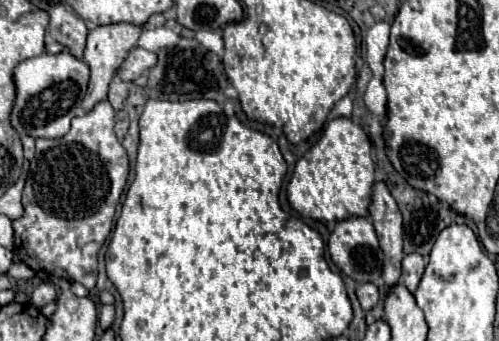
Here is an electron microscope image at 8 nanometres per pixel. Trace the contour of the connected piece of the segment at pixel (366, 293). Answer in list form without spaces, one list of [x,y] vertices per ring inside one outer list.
[[[362,283],[362,285],[358,285],[356,295],[358,295],[358,301],[360,301],[360,305],[362,305],[364,311],[374,309],[376,303],[378,303],[378,287],[374,283]]]

